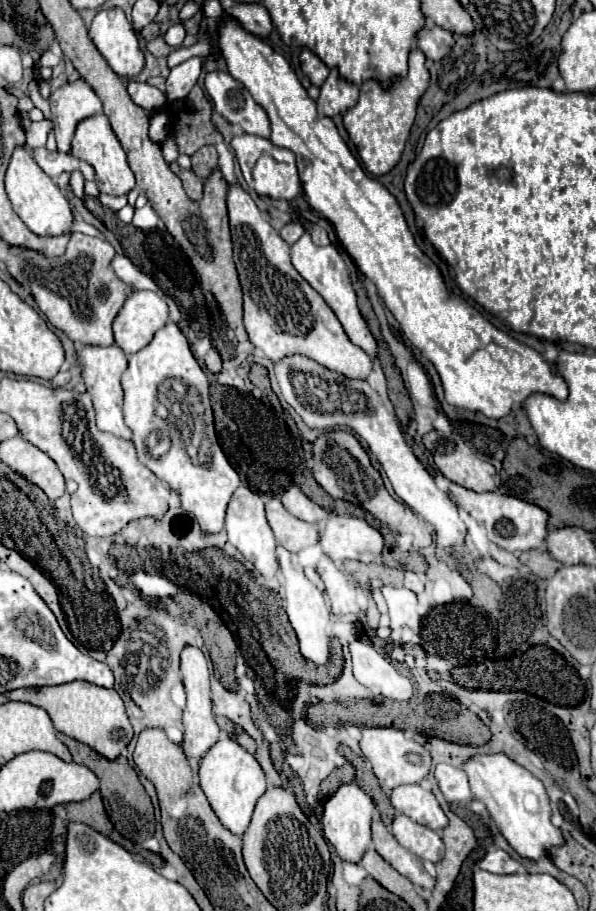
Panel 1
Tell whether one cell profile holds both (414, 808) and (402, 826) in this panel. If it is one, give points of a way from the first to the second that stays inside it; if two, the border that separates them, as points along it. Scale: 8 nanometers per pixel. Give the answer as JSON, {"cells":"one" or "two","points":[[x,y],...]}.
{"cells":"two","points":[[396,813],[405,814],[411,820],[423,824],[423,826],[427,826],[431,830],[440,831]]}

